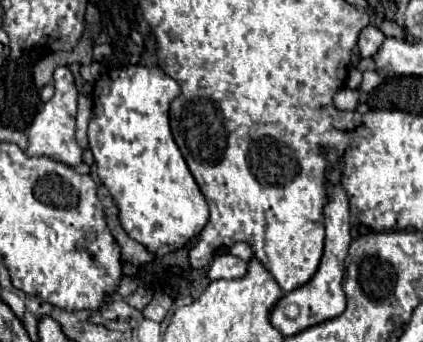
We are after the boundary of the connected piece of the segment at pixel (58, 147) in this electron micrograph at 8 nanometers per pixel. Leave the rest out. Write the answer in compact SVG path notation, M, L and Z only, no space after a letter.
M57 68L55 70L55 96L43 106L43 110L37 114L33 120L31 128L27 130L29 134L29 146L25 150L27 156L49 156L57 162L63 162L67 166L77 166L81 164L81 154L83 150L79 148L75 140L75 116L77 116L77 86L73 80L73 74L69 68Z

